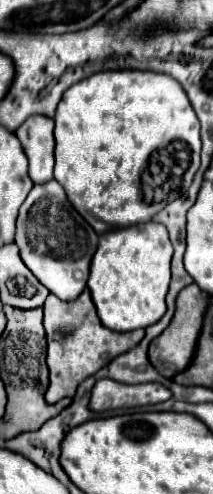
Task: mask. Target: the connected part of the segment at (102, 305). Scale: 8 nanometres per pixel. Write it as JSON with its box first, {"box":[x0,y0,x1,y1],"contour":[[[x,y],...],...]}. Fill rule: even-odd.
{"box":[88,221,174,331],"contour":[[[154,221],[100,235],[98,251],[94,253],[90,267],[88,289],[104,327],[112,331],[134,331],[146,329],[162,319],[172,279],[172,253],[174,249],[166,227]]]}

